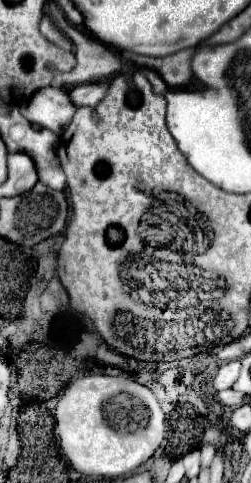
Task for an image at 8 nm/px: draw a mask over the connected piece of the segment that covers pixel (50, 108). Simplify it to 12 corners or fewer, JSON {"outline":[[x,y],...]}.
{"outline":[[40,88],[22,116],[62,134],[76,108],[62,88]]}

